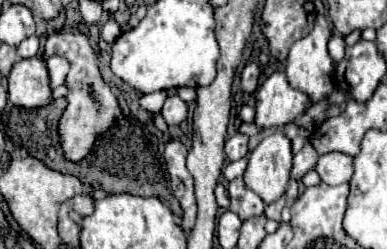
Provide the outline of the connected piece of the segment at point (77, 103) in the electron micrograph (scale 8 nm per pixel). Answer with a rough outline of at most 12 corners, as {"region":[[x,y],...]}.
{"region":[[57,30],[43,58],[69,62],[59,120],[63,158],[79,162],[119,120],[89,38]]}

